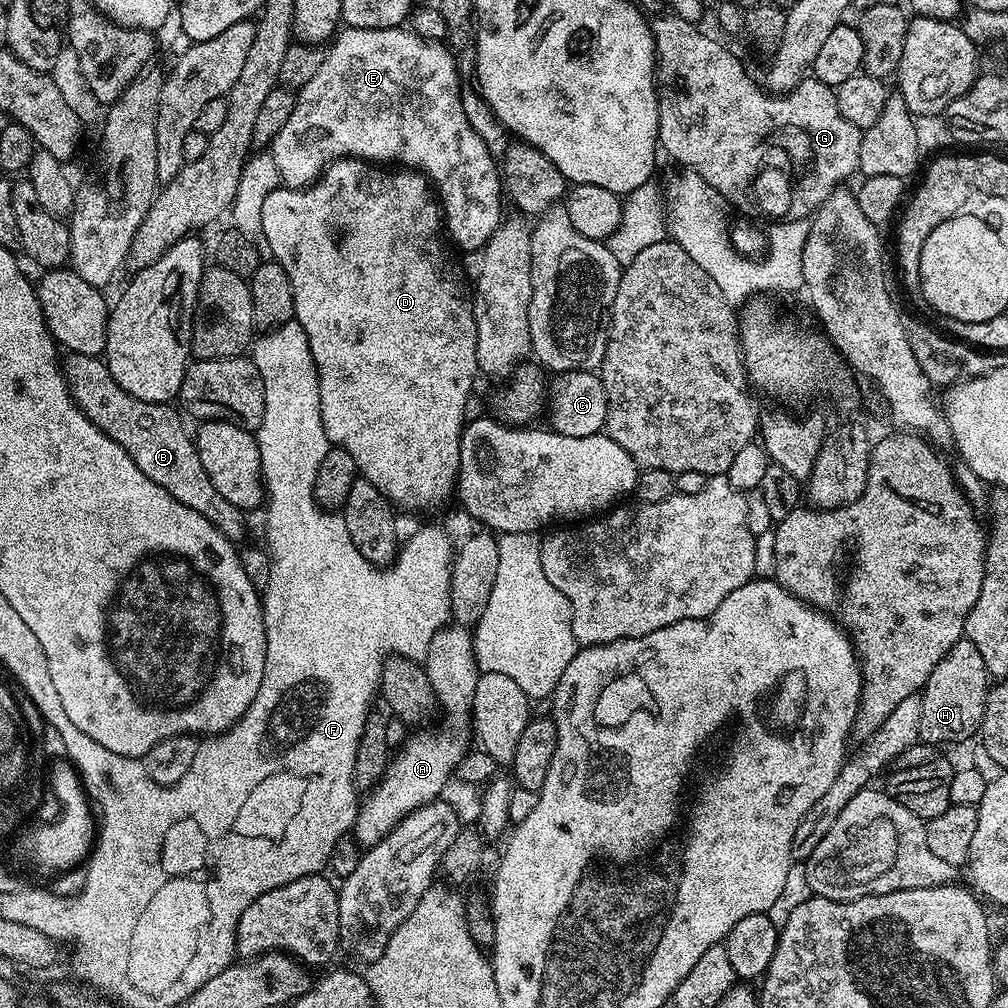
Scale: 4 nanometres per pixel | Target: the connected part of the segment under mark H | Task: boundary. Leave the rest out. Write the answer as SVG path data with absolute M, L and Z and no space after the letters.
M962 638L934 666L934 674L924 683L919 693L922 702L922 718L920 719L920 740L925 744L956 744L959 740L968 740L980 731L980 723L984 720L984 707L988 701L990 677L986 670L986 662L982 662L982 654L978 654L978 646L967 638Z

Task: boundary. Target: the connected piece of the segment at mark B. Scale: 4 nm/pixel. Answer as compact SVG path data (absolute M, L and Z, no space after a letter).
M68 354L63 357L62 367L68 393L80 408L80 413L102 434L118 442L118 446L122 446L134 466L138 466L138 470L142 470L142 474L146 474L150 482L162 486L162 490L172 496L184 498L196 476L198 480L196 445L190 432L184 429L183 422L176 420L176 412L172 406L142 402L126 394L126 390L122 390L118 382L114 382L103 359Z

